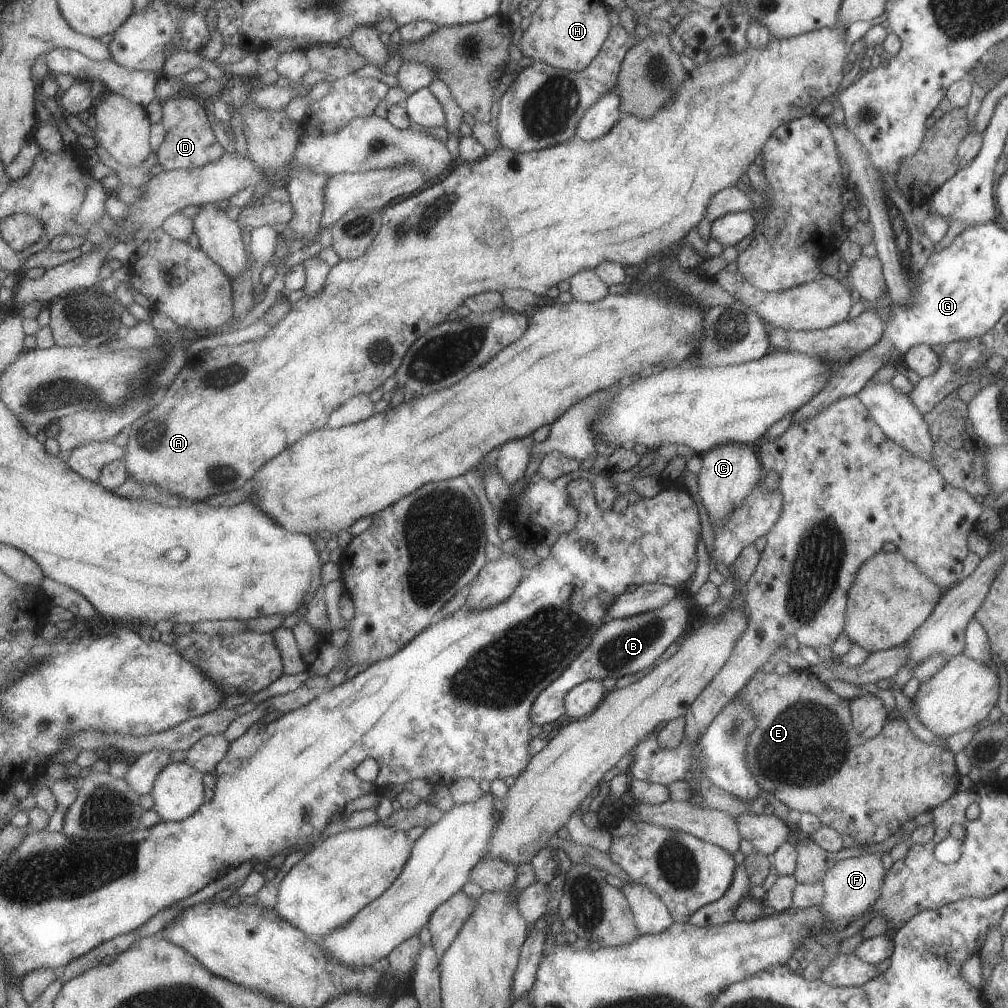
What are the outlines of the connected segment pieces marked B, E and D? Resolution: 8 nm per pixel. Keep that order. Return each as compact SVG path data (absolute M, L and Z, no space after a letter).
M688 596L673 597L667 604L657 610L647 611L632 617L607 619L596 630L591 642L570 662L570 665L547 685L538 696L530 709L530 722L543 726L555 722L564 714L563 696L573 686L585 680L602 681L604 678L619 678L625 674L633 674L637 670L647 668L659 655L679 638L679 634L687 626Z
M759 668L759 670L755 671L753 676L745 683L744 688L739 689L736 692L734 698L739 699L742 703L744 702L744 706L750 711L751 716L755 721L755 726L746 736L744 761L749 774L751 774L755 784L760 788L761 794L769 801L776 798L779 802L782 802L787 806L787 808L791 809L792 813L795 815L800 813L814 814L819 818L821 825L832 828L841 836L847 834L847 836L850 836L854 840L855 844L867 845L871 844L871 842L875 844L875 842L885 840L894 832L899 832L901 825L904 822L913 820L913 818L918 814L921 814L921 812L934 809L942 802L945 802L945 800L952 794L957 792L957 784L960 775L958 774L957 767L954 763L954 754L947 748L947 746L941 747L922 742L911 733L905 720L896 714L892 714L887 718L883 728L872 739L861 737L860 734L854 730L852 725L850 701L837 696L837 694L829 689L824 683L819 682L817 677L809 670L791 670L790 673L780 676L774 673L770 668Z
M175 96L161 101L165 137L155 155L158 164L166 169L192 169L204 167L210 162L219 160L225 154L221 146L220 133L212 125L210 114L195 99L195 96Z

